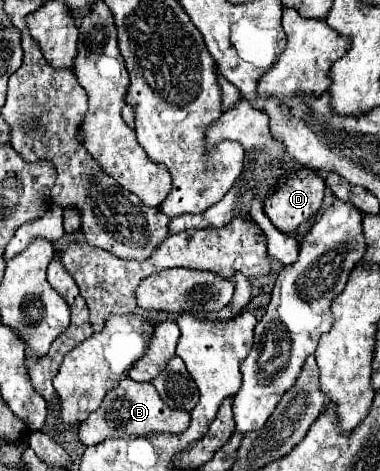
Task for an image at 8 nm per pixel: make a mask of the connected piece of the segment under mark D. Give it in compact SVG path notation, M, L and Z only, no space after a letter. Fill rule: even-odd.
M301 169L301 171L295 171L295 173L289 173L287 181L283 181L277 191L265 199L265 205L263 205L263 211L265 215L271 219L271 223L285 235L295 235L297 227L305 221L309 221L319 209L321 209L321 203L323 203L323 195L325 195L325 181L315 173L315 171L309 171L309 169Z

